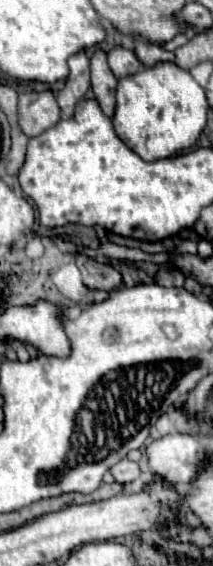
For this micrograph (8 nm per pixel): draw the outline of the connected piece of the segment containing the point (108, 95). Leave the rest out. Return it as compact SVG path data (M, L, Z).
M96 51L92 61L90 61L90 69L92 69L92 91L96 95L96 101L100 103L102 111L112 117L114 109L116 109L116 85L118 79L112 75L108 63L106 63L106 55L104 51Z

